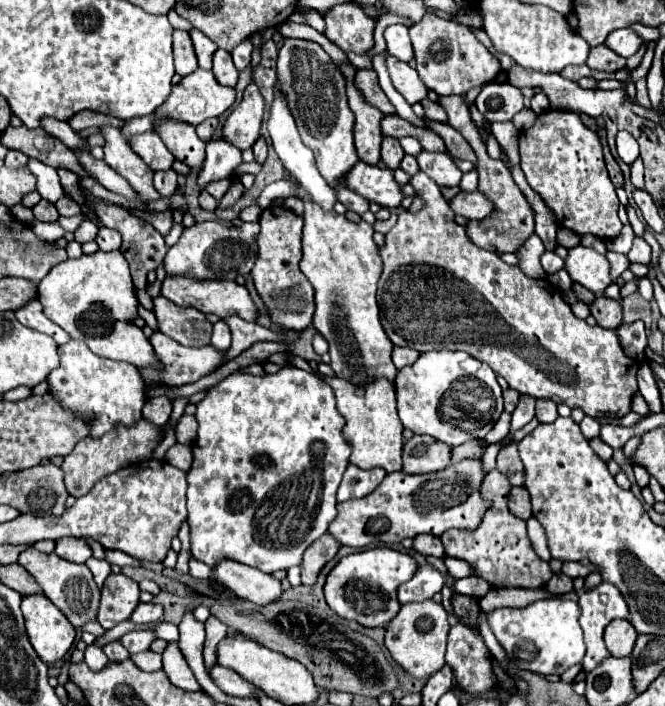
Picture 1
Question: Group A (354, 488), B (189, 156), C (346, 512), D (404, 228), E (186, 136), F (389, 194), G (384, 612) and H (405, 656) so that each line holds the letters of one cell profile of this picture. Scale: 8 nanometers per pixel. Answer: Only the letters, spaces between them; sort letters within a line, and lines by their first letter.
A
B E
C
D
F
G
H

